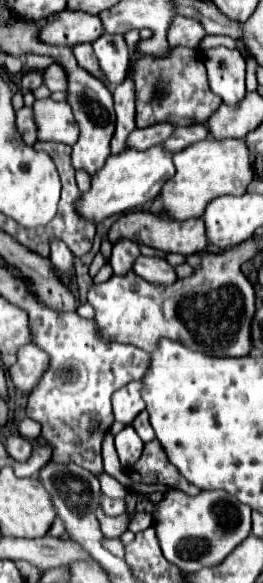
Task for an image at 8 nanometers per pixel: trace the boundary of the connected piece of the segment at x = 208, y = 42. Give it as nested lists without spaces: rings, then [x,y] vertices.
[[[206,36],[200,44],[202,50],[208,50],[208,48],[214,48],[214,46],[230,46],[230,48],[236,48],[236,40],[230,38],[230,36]]]

